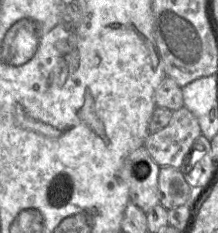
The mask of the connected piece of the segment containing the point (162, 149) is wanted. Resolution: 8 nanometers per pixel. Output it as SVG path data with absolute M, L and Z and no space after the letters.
M183 106L173 111L167 126L149 133L144 147L159 166L180 169L194 141L201 134L197 118Z

